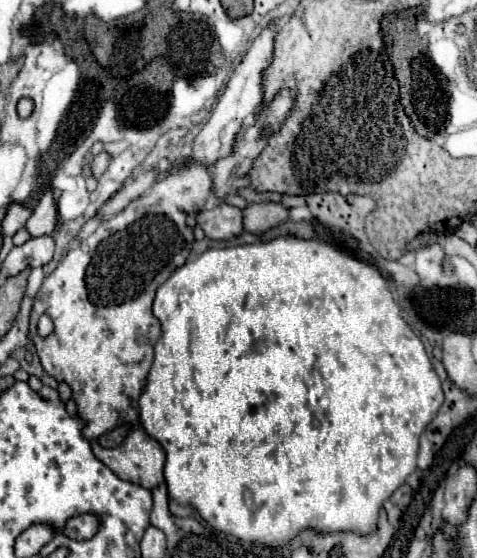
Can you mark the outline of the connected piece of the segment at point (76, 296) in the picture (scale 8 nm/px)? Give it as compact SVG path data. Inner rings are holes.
M269 26L261 32L261 36L253 42L251 50L245 54L243 62L233 72L225 92L221 94L217 106L211 112L211 118L203 126L203 130L193 140L191 154L185 158L185 164L173 164L163 178L159 178L143 196L135 198L131 204L125 206L125 210L117 212L109 220L103 220L97 230L79 242L77 248L73 248L61 264L43 280L39 292L37 292L37 306L33 300L31 310L31 324L29 332L33 336L37 354L41 358L43 370L51 374L57 382L67 382L73 390L73 400L77 402L77 412L87 424L85 438L91 442L95 456L107 464L119 478L129 480L133 484L139 484L143 488L153 490L163 482L163 448L157 440L147 436L147 432L139 424L139 396L143 392L147 372L153 364L153 348L155 342L161 336L161 324L155 320L151 306L157 288L175 272L175 268L183 266L193 244L193 228L197 224L197 214L205 210L207 200L213 194L213 180L209 174L209 166L221 160L223 156L229 156L233 152L233 144L243 130L243 124L251 114L257 110L263 98L263 70L267 68L271 56L273 56L273 38L275 38L275 26ZM41 314L47 314L53 320L53 332L47 338L41 338L37 334L37 320ZM129 422L133 424L129 436L119 448L103 448L99 444L99 438L117 428L119 424Z

